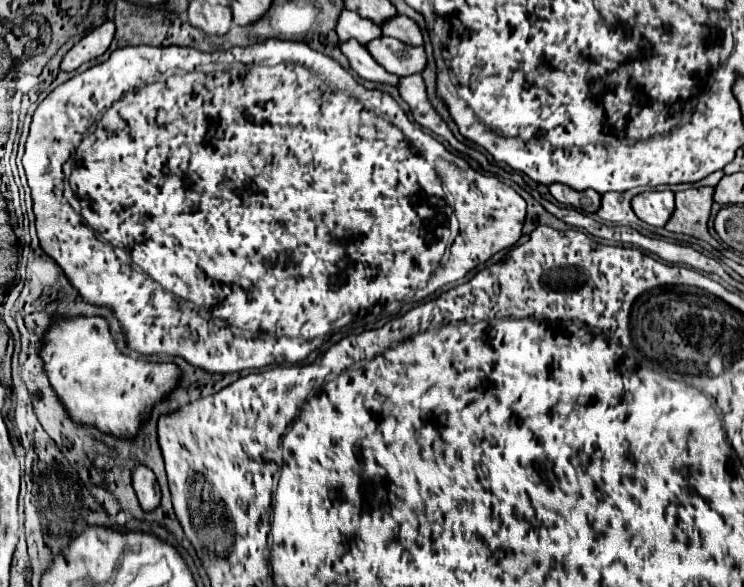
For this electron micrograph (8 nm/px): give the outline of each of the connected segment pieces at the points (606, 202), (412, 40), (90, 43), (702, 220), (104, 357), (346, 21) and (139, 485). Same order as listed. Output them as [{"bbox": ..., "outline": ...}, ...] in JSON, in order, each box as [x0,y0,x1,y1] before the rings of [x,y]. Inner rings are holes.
[{"bbox":[595,188,645,230],"outline":[[[633,188],[633,190],[627,190],[625,194],[623,192],[607,192],[607,194],[603,194],[601,206],[595,212],[597,218],[601,218],[603,222],[625,222],[627,226],[637,228],[637,230],[639,230],[639,226],[645,228],[631,210],[631,198],[637,196],[639,192],[643,192],[643,188]]]},{"bbox":[381,14,423,46],"outline":[[[401,14],[391,16],[391,20],[385,20],[381,24],[381,32],[383,32],[383,36],[393,36],[409,46],[421,46],[423,44],[423,36],[421,36],[419,26]]]},{"bbox":[61,20,115,72],"outline":[[[111,20],[103,22],[101,26],[93,28],[85,38],[81,38],[63,58],[61,62],[61,70],[63,72],[71,72],[71,70],[77,70],[81,64],[101,56],[111,40],[113,40],[113,34],[115,34],[115,24]]]},{"bbox":[665,188,719,248],"outline":[[[689,188],[685,192],[675,194],[675,212],[667,220],[665,228],[669,232],[681,232],[693,238],[701,238],[715,248],[719,248],[719,242],[709,234],[707,220],[711,214],[713,204],[713,188]]]},{"bbox":[41,318,179,436],"outline":[[[103,318],[55,320],[41,350],[51,386],[63,398],[71,418],[95,424],[115,436],[133,436],[151,408],[169,396],[179,380],[175,364],[151,364],[117,350]]]},{"bbox":[337,10,381,44],"outline":[[[343,10],[337,18],[337,36],[339,40],[349,40],[355,38],[359,44],[367,44],[371,40],[375,40],[375,36],[381,36],[379,26],[373,24],[373,20],[361,18],[359,14],[351,12],[351,10]]]},{"bbox":[133,464,161,510],"outline":[[[137,464],[133,470],[133,488],[137,492],[139,504],[143,506],[143,510],[153,510],[159,500],[161,500],[161,492],[159,492],[159,484],[157,478],[153,474],[151,468],[147,468],[145,464]]]}]

